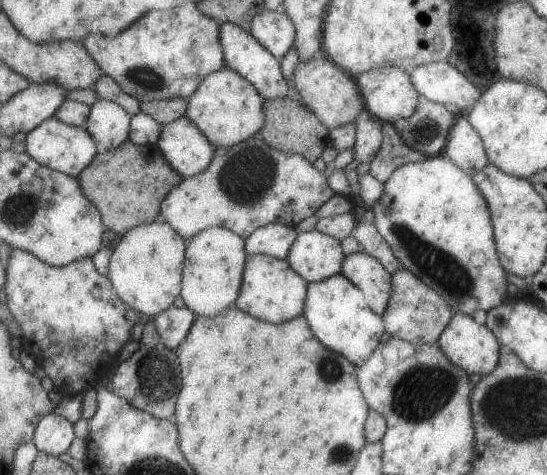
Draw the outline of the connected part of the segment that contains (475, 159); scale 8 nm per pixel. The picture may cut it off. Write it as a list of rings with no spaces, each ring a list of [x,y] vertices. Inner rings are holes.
[[[459,114],[450,128],[442,154],[472,177],[489,163],[482,138],[466,114]]]

